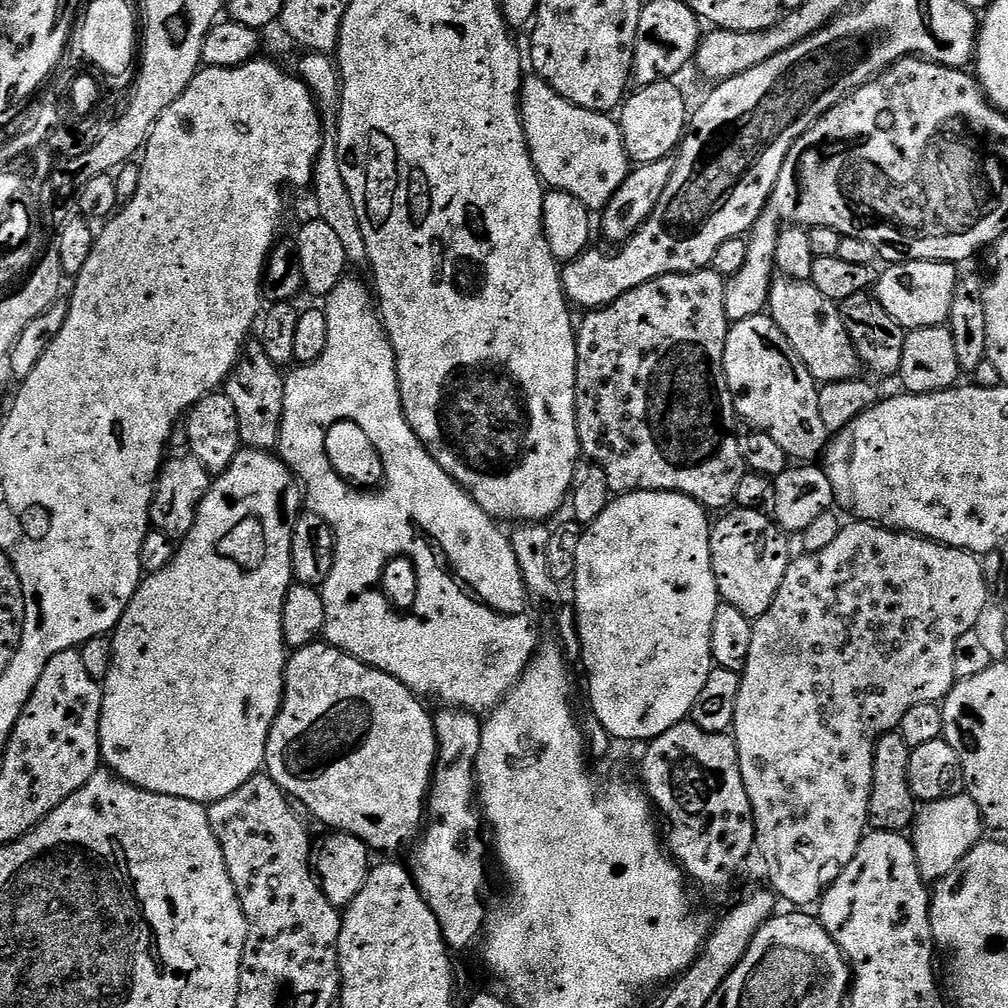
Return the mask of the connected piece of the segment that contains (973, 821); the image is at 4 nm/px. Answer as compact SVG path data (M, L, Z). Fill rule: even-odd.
M967 794L947 796L924 804L917 811L910 828L912 848L916 852L916 860L920 863L921 876L925 878L943 876L982 838L980 828L982 829L980 811Z

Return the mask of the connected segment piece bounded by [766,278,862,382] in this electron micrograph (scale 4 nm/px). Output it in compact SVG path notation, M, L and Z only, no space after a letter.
M773 279L768 291L767 315L790 338L790 346L798 350L798 358L810 370L817 382L830 380L850 380L861 371L862 365L856 357L850 334L842 322L837 301L826 298L822 290L815 288L807 280Z

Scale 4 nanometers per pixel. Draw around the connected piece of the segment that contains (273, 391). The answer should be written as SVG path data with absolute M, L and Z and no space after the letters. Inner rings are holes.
M252 338L245 343L240 360L226 381L226 391L234 410L238 410L240 442L246 448L272 450L280 442L280 423L284 409L284 381L281 369L266 354L259 339Z

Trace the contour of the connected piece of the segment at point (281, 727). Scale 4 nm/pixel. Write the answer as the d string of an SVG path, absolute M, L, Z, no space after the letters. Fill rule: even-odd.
M327 642L307 644L305 648L295 649L284 667L284 697L276 717L272 720L272 729L266 742L264 768L267 775L271 776L285 794L293 795L304 802L328 830L354 834L354 838L367 844L373 853L396 852L403 844L410 843L412 839L415 841L421 831L422 821L426 816L426 801L430 796L432 769L436 767L436 726L430 712L428 716L427 710L420 704L423 704L421 697L411 692L402 682L398 682L398 678L394 678L389 672L363 664L350 653L333 648Z

